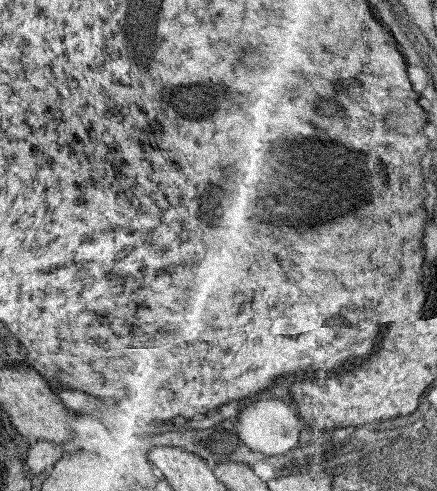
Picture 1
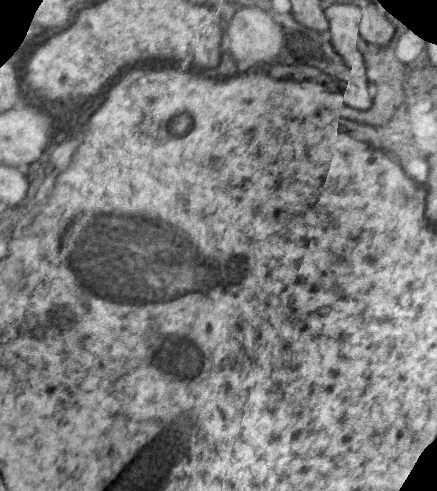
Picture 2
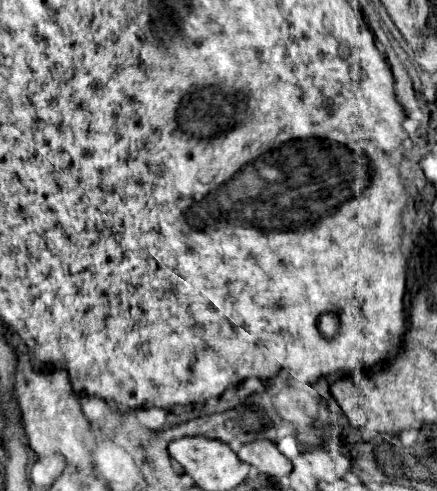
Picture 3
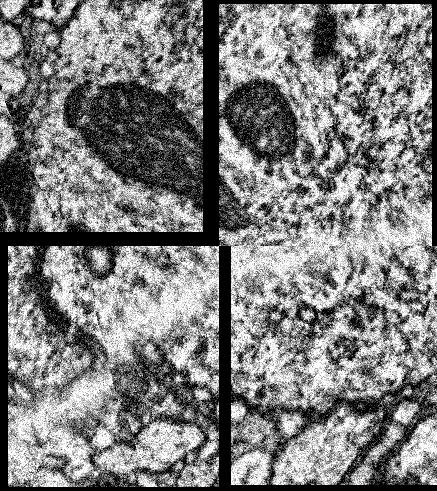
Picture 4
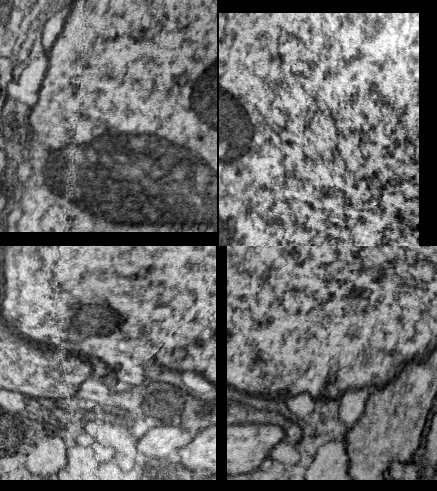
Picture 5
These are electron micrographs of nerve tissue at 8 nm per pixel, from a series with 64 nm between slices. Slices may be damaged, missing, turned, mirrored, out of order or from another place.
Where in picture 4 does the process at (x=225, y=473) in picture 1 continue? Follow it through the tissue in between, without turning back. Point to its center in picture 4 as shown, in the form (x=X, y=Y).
(x=123, y=458)

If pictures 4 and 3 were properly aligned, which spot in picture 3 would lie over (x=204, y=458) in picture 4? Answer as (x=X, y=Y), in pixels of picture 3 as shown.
(x=164, y=467)

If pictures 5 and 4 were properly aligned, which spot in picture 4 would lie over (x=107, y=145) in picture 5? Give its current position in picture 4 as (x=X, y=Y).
(x=121, y=95)

